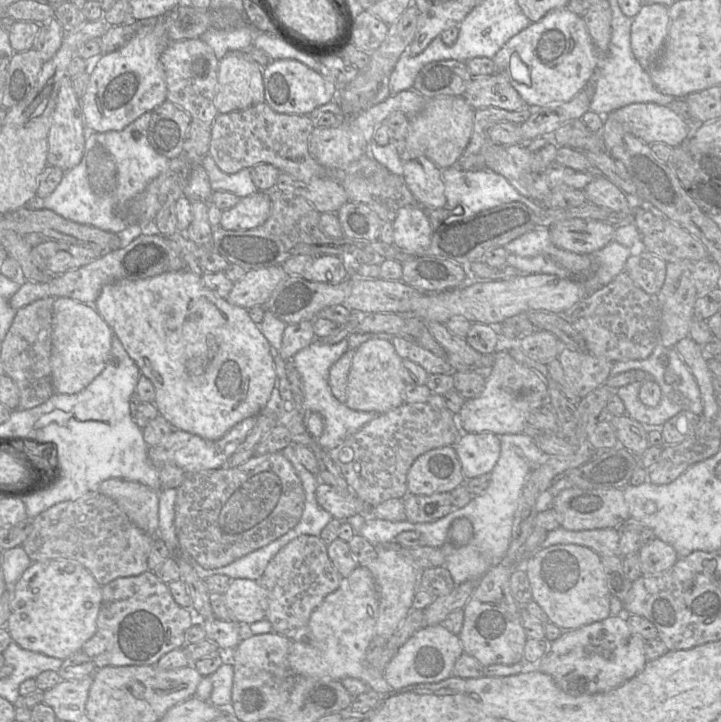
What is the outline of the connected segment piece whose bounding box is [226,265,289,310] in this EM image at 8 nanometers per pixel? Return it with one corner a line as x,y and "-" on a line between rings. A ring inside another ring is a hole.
281,265
248,270
234,283
227,301
246,310
254,306
265,306
276,287
289,277

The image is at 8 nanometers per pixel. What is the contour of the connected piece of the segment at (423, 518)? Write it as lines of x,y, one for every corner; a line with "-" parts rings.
450,492
430,496
407,494
403,499
406,520
429,523
448,515
454,508

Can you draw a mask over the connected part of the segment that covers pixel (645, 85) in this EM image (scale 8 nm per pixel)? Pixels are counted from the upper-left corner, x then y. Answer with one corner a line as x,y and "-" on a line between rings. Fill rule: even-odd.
610,5
612,12
612,35
608,51
599,55
599,66
594,77
594,94
590,103
590,110
599,115
607,114
634,103
655,103
667,106
676,98
662,94
653,85
649,73
643,69
633,55
631,49
631,25
633,18
624,15
619,5

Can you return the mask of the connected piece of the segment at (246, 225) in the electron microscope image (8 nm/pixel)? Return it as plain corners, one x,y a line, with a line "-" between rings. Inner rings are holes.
257,191
240,198
234,207
224,210
220,226
225,230
246,231
262,225
270,213
271,199
268,192

